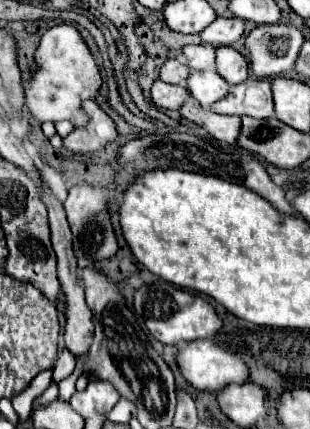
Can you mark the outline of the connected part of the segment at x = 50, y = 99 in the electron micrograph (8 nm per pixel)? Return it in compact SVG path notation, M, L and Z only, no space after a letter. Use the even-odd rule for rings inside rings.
M68 24L50 28L42 36L40 46L36 50L36 64L38 64L38 70L32 76L28 88L24 90L24 98L26 98L24 116L26 118L34 116L40 122L68 120L74 126L84 126L88 122L88 116L82 112L80 104L98 94L102 76L98 70L98 62L90 54L78 30Z

